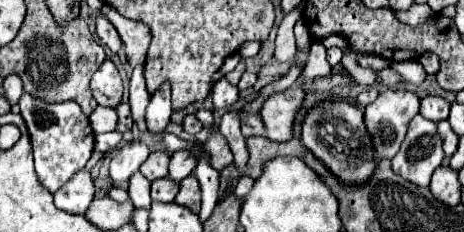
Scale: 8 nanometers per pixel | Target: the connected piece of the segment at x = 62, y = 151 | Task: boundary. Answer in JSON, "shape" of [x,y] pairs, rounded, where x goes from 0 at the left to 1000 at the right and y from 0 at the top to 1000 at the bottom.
{"shape":[[[47,401],[39,453],[43,453],[47,504],[60,539],[65,608],[73,625],[73,703],[78,703],[82,780],[95,815],[116,832],[164,737],[181,728],[185,694],[194,685],[194,668],[203,651],[203,565],[194,547],[194,522],[177,487],[172,453],[159,435],[99,444],[60,401]]]}

